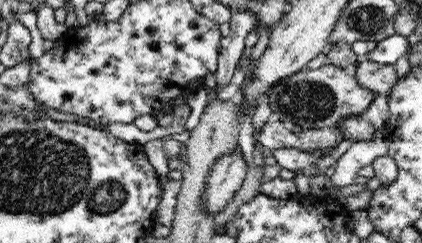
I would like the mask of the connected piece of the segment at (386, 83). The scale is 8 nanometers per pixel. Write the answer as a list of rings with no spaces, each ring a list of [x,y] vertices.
[[[361,59],[352,71],[361,86],[386,98],[390,96],[399,79],[395,65],[378,64],[369,60]]]

